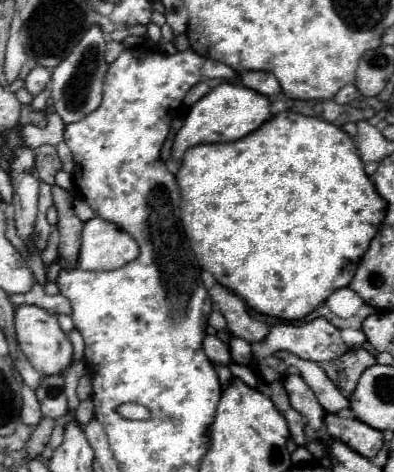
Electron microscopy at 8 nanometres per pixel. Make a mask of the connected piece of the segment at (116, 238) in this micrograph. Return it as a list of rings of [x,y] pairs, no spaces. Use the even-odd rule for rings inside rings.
[[[93,217],[83,227],[77,267],[83,271],[111,271],[137,259],[135,239],[113,223]]]

